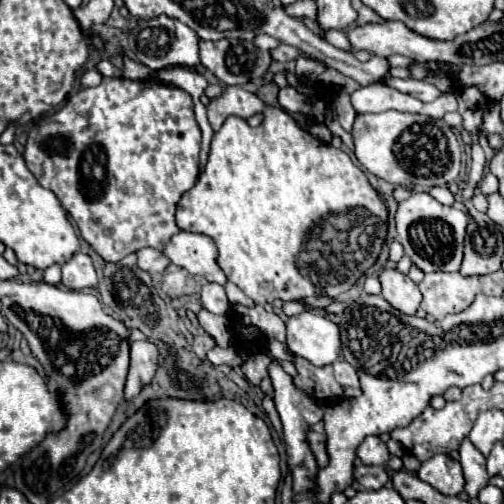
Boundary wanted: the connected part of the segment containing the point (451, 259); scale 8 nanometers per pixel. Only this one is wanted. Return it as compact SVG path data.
M412 193L412 197L402 201L396 211L398 241L404 245L406 255L422 273L460 269L466 225L468 225L468 217L462 211L454 207L446 207L426 193Z

